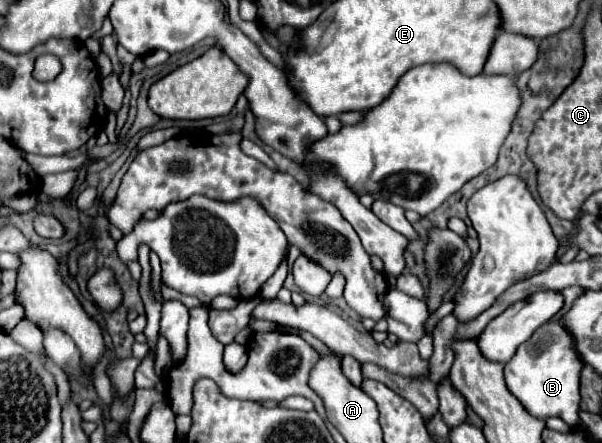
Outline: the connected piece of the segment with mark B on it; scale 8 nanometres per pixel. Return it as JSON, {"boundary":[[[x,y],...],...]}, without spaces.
{"boundary":[[[561,321],[541,325],[527,343],[519,345],[513,359],[505,365],[505,381],[509,391],[525,405],[525,409],[539,417],[561,417],[569,427],[583,427],[579,419],[579,375],[583,361],[575,349],[571,333]]]}

